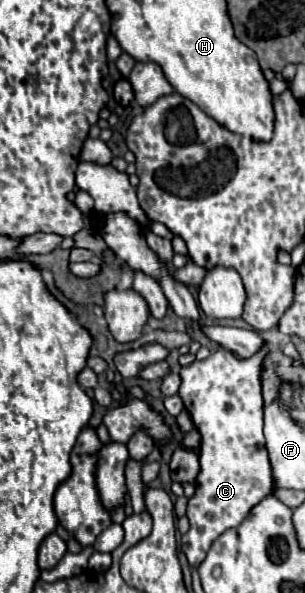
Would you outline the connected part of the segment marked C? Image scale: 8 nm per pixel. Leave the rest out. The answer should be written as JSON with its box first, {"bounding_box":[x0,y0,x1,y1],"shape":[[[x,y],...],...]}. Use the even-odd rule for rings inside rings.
{"bounding_box":[180,349,276,569],"shape":[[[218,349],[214,351],[208,359],[204,361],[194,361],[188,367],[180,369],[182,377],[182,387],[180,387],[180,397],[184,401],[186,411],[190,413],[194,427],[202,435],[200,441],[200,473],[196,477],[196,493],[188,499],[188,511],[186,517],[190,521],[190,529],[186,535],[180,539],[180,547],[190,563],[192,569],[198,569],[200,563],[206,559],[208,549],[212,543],[232,527],[238,527],[246,517],[252,515],[252,509],[266,499],[268,495],[274,493],[276,481],[272,475],[272,465],[266,449],[266,439],[264,439],[264,399],[262,399],[262,361],[264,361],[264,351],[250,357],[250,359],[240,359],[228,349]]]}

